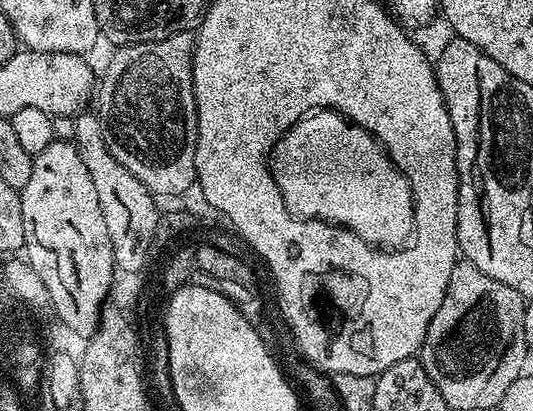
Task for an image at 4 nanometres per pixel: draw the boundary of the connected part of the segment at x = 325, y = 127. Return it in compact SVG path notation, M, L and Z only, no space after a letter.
M318 109L310 111L307 115L302 115L301 118L282 135L281 140L277 143L275 158L271 163L271 170L273 178L277 180L277 188L281 190L281 196L287 205L287 209L302 219L308 219L310 221L322 221L321 219L326 219L324 221L326 224L347 227L357 234L360 239L364 239L366 243L376 245L381 249L396 248L398 245L404 244L413 234L413 191L409 188L409 182L406 181L405 174L394 165L392 159L385 154L384 147L382 147L369 132L357 126L356 123L349 122L344 115L339 115L336 111Z

